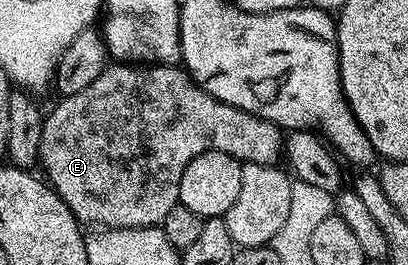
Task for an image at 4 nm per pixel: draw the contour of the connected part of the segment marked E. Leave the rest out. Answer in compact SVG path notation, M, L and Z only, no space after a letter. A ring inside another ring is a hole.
M109 65L82 93L59 101L61 103L44 117L38 167L48 186L72 210L76 220L81 225L93 223L96 229L163 224L173 202L180 198L180 182L186 165L202 153L226 153L241 165L276 165L284 153L286 135L281 128L254 113L246 113L246 109L210 97L187 71L176 65Z

